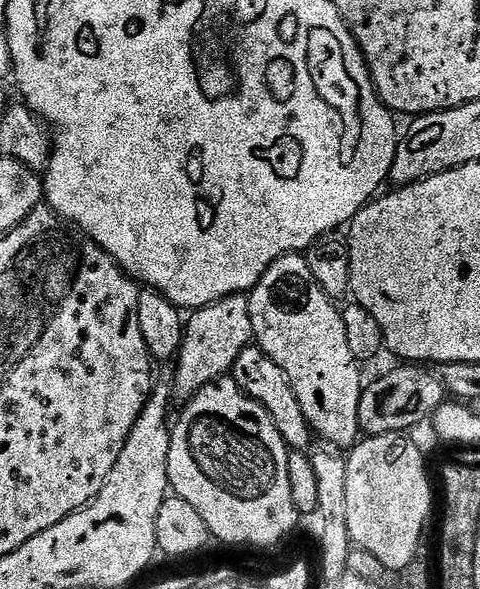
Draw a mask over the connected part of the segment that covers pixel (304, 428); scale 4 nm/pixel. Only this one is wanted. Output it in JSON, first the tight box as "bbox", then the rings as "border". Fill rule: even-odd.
{"bbox":[230,345,313,452],"border":[[[250,345],[238,353],[238,361],[234,361],[230,377],[246,395],[258,400],[266,413],[270,413],[278,433],[282,433],[291,450],[307,452],[313,446],[313,429],[306,421],[306,413],[302,413],[302,405],[298,405],[298,396],[294,394],[294,385],[290,385],[290,377],[282,373],[282,365],[274,365],[274,361],[270,361],[270,357],[266,357],[260,347]]]}

